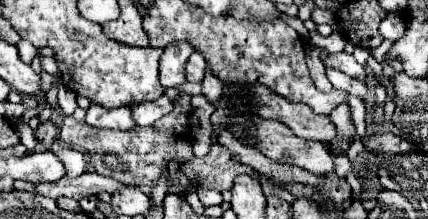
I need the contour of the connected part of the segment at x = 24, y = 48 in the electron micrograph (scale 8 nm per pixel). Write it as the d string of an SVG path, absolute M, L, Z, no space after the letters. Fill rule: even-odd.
M20 41L16 47L18 47L18 53L20 53L20 57L22 57L24 63L32 63L32 59L38 53L38 49L32 43L28 43L28 41Z

